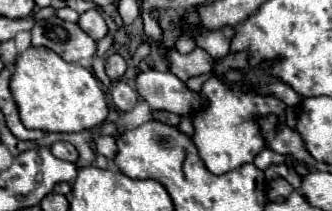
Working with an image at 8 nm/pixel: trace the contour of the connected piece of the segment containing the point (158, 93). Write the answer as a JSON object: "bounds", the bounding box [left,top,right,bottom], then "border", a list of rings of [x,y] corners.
{"bounds":[134,69,202,115],"border":[[[154,69],[140,71],[134,79],[134,87],[138,95],[150,105],[150,109],[172,111],[178,115],[188,115],[196,109],[202,99],[198,93],[190,91],[176,75],[170,71],[160,73]]]}

